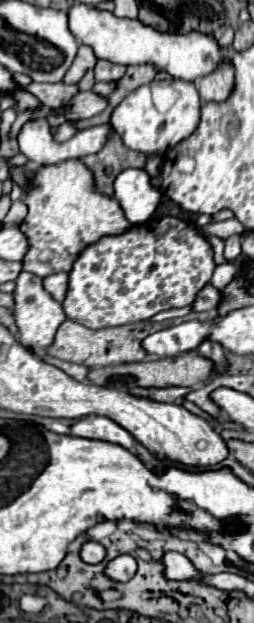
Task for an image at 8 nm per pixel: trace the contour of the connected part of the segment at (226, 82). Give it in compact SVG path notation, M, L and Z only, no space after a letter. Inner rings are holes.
M228 61L222 63L216 71L198 79L196 87L206 103L208 101L214 101L214 103L226 101L234 89L234 67Z

